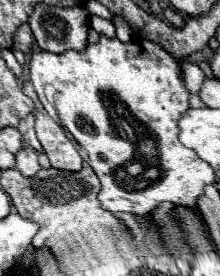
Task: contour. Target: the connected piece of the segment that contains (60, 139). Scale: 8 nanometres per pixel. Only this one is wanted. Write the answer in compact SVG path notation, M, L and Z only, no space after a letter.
M31 81L23 83L23 93L27 97L31 97L33 103L35 103L35 107L37 107L37 111L35 111L35 131L37 131L37 139L43 145L43 151L47 153L47 157L51 161L51 167L63 169L63 171L79 171L83 159L77 153L77 147L65 135L65 131L61 129L61 125L55 123L47 115L45 107L37 99L37 93L35 93Z

